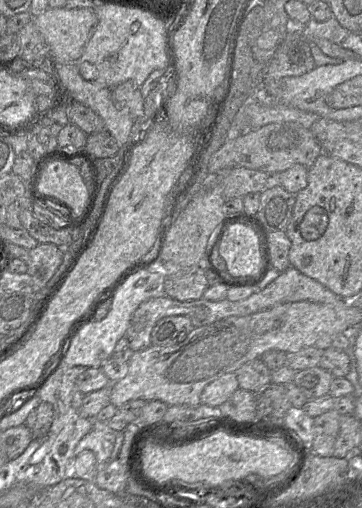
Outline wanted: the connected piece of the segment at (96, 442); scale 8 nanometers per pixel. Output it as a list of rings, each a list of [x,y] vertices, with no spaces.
[[[91,419],[93,428],[79,441],[73,450],[72,457],[68,460],[65,469],[66,478],[76,478],[75,472],[75,458],[84,450],[90,450],[95,454],[96,463],[93,470],[88,470],[86,474],[78,478],[90,481],[95,484],[95,478],[97,476],[97,462],[99,465],[103,465],[111,456],[114,442],[116,438],[116,432],[108,427],[106,423],[96,419]]]

